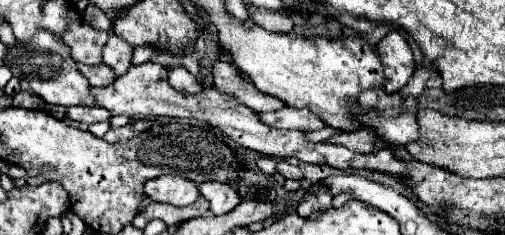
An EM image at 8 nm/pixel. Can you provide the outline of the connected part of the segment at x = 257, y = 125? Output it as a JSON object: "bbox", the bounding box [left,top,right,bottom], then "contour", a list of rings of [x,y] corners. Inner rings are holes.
{"bbox":[93,64,407,176],"contour":[[[139,64],[129,68],[125,76],[119,76],[111,86],[105,88],[93,88],[93,98],[95,104],[101,108],[107,108],[111,116],[117,114],[127,114],[129,118],[153,118],[153,116],[173,116],[173,118],[195,118],[203,120],[215,128],[219,128],[223,134],[231,136],[235,142],[239,142],[245,148],[253,148],[265,156],[275,156],[275,158],[299,158],[301,162],[307,164],[327,164],[333,168],[341,170],[377,170],[393,176],[405,176],[407,162],[399,160],[389,148],[383,148],[379,152],[371,154],[357,154],[351,152],[345,146],[339,144],[329,144],[329,142],[311,142],[307,140],[305,132],[301,130],[279,130],[271,128],[259,118],[259,112],[253,112],[253,108],[241,106],[233,96],[221,92],[219,88],[203,90],[201,94],[183,94],[177,92],[169,82],[167,82],[167,68],[161,64]]]}

